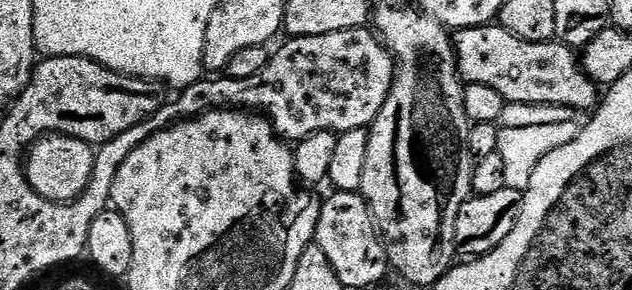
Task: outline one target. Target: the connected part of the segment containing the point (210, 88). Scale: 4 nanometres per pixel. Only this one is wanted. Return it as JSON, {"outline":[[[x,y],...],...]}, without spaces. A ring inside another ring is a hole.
{"outline":[[[364,26],[337,30],[333,34],[297,36],[286,42],[288,44],[281,45],[276,52],[268,55],[265,70],[261,70],[261,74],[253,74],[253,78],[229,78],[219,74],[182,89],[178,115],[190,118],[213,108],[246,110],[266,116],[275,127],[279,139],[288,142],[298,142],[318,132],[342,134],[358,128],[370,129],[395,85],[395,58],[383,47],[378,35],[370,27]]]}

